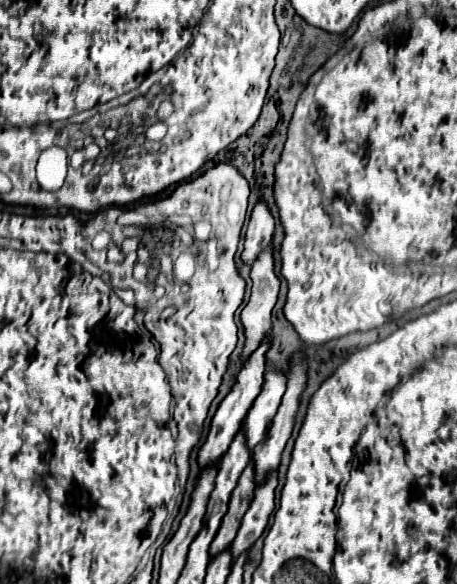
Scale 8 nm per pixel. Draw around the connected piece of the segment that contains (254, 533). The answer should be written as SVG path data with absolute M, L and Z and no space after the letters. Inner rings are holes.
M278 471L270 473L262 485L256 487L254 491L254 499L242 519L242 525L238 529L238 535L236 539L232 541L232 555L234 559L250 549L250 545L254 545L254 541L262 535L266 523L268 523L268 517L270 513L274 511L274 489L276 489L276 483L278 483Z

